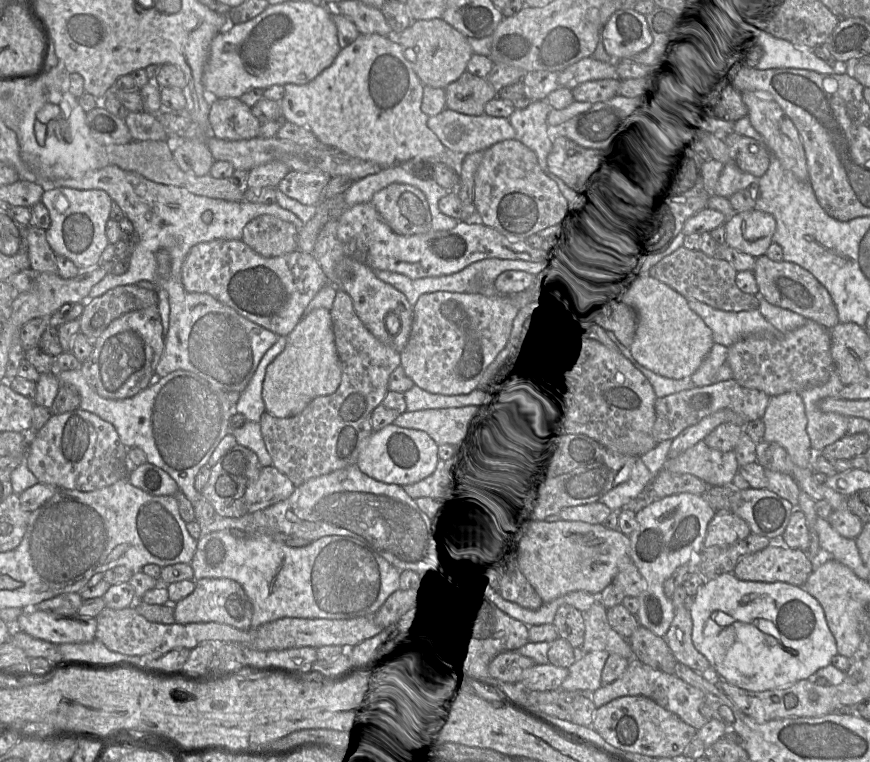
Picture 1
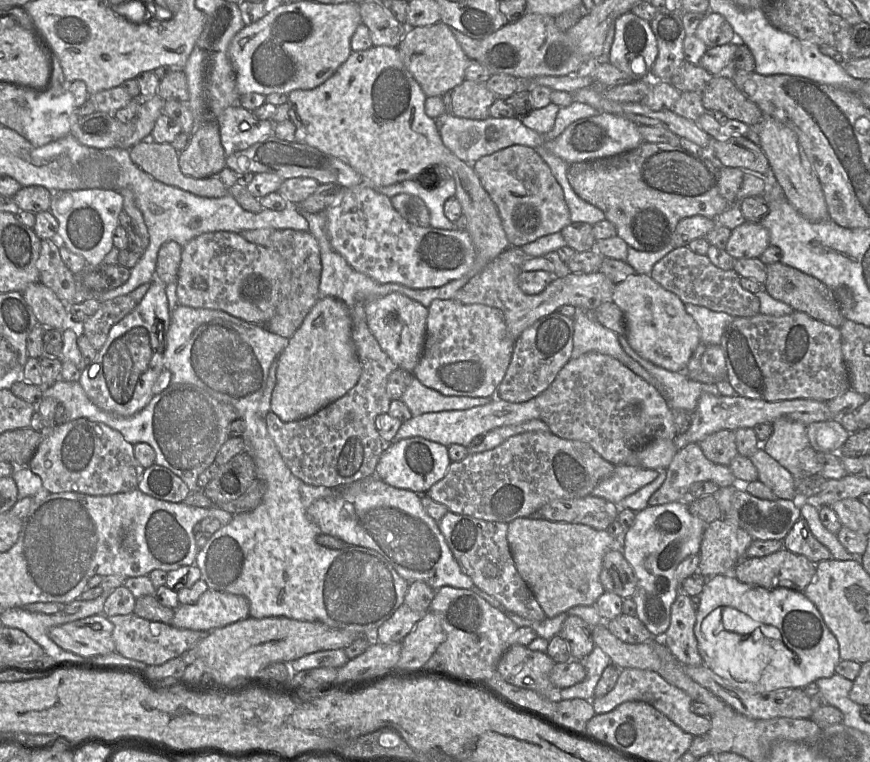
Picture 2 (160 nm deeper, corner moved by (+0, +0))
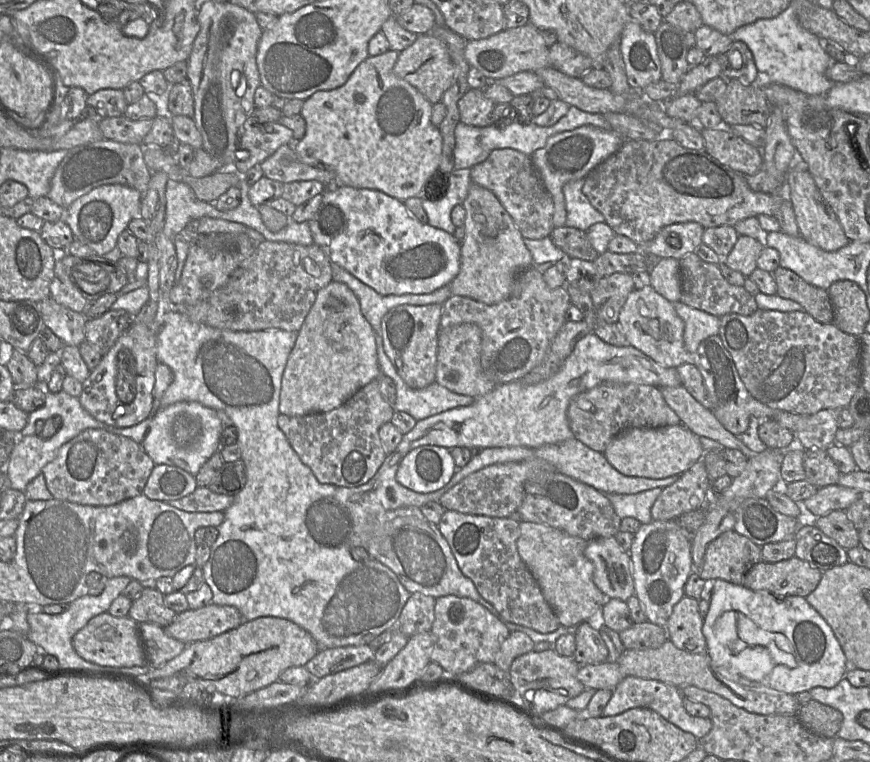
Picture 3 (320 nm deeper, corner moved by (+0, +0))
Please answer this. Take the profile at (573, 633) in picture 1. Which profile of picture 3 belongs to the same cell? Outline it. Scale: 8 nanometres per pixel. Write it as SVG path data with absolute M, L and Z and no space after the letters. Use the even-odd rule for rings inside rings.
M588 622L574 628L576 649L573 658L580 665L604 663L608 657L608 649L601 634Z

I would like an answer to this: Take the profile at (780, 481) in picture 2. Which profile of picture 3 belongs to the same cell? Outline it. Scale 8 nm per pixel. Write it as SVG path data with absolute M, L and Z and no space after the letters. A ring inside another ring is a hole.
M681 385L659 388L668 406L678 415L681 424L699 437L718 441L723 447L739 450L748 459L757 455L737 436L730 433L714 416Z

